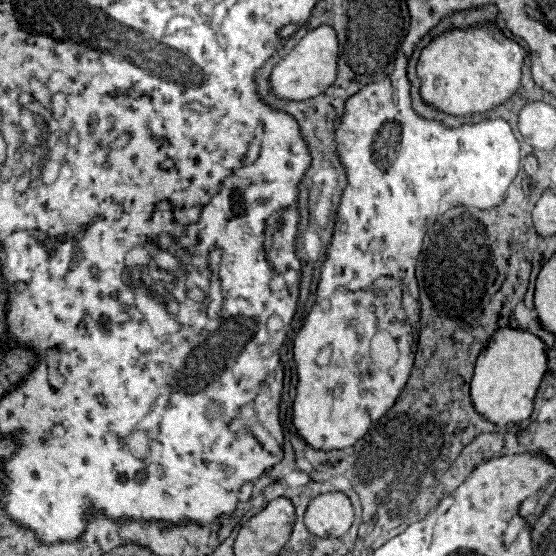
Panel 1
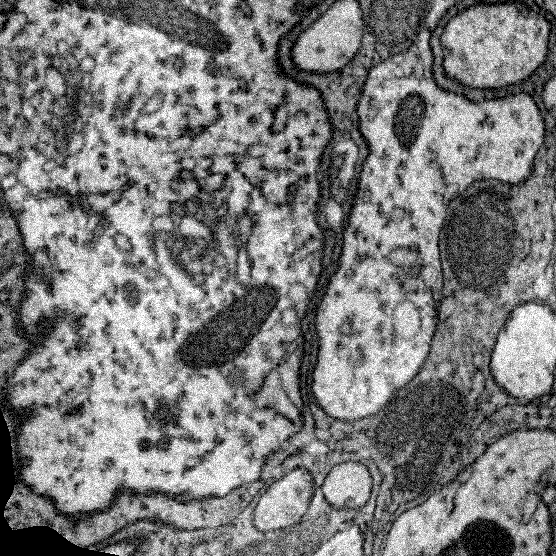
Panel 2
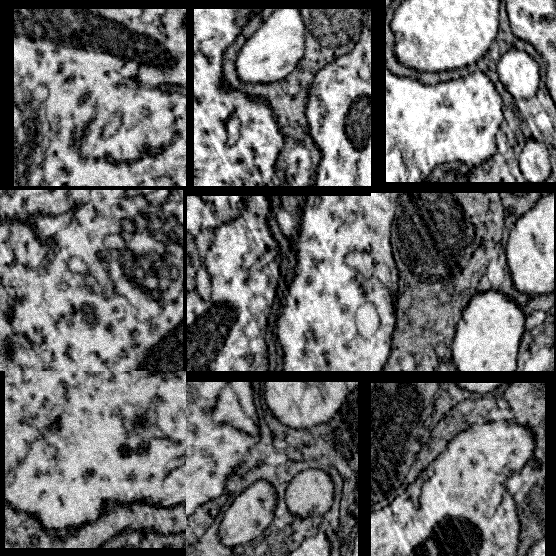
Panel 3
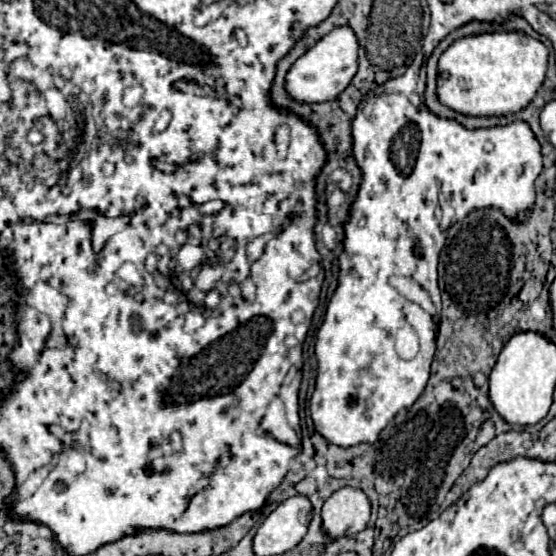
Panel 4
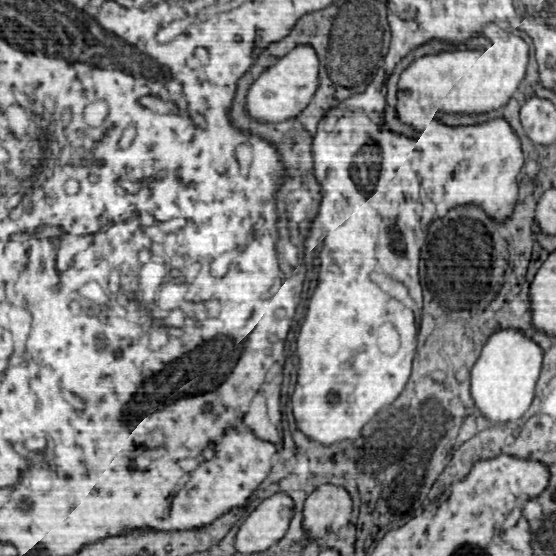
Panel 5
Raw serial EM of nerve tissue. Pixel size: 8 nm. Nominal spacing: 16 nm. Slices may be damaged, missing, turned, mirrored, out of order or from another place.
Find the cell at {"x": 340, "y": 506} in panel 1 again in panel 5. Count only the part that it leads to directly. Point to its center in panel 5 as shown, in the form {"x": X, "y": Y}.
{"x": 329, "y": 510}

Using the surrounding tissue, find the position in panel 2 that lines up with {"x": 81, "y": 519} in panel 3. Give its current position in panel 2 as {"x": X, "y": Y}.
{"x": 95, "y": 508}

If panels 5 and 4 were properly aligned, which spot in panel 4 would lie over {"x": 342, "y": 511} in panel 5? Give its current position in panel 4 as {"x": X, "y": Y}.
{"x": 359, "y": 514}

